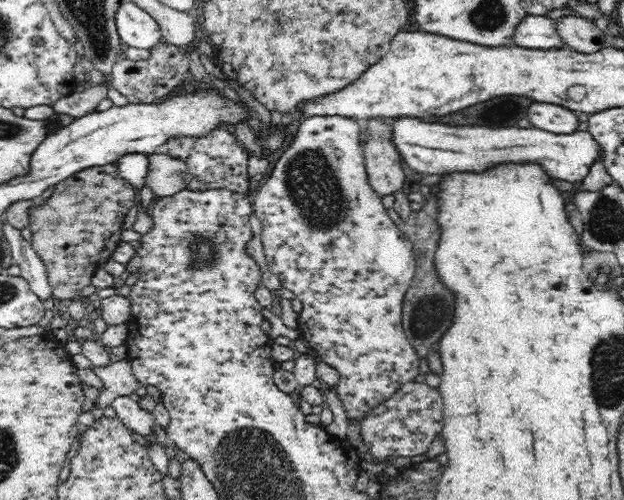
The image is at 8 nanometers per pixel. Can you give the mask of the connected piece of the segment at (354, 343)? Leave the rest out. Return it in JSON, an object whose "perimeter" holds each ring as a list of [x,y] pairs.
{"perimeter":[[[312,116],[304,120],[292,142],[287,146],[270,174],[270,178],[262,184],[262,188],[252,197],[253,213],[261,220],[261,242],[264,254],[268,262],[268,267],[280,280],[280,286],[287,288],[296,294],[298,300],[302,302],[302,310],[299,312],[296,330],[313,348],[314,354],[320,356],[322,360],[336,369],[340,374],[338,384],[330,389],[338,394],[342,401],[348,422],[360,423],[360,420],[373,410],[374,406],[382,404],[388,400],[403,384],[421,379],[421,372],[418,369],[420,358],[414,347],[409,343],[402,324],[402,308],[405,293],[407,292],[412,278],[414,278],[414,268],[417,260],[413,255],[413,244],[388,217],[387,209],[382,205],[382,197],[378,196],[369,185],[367,172],[365,169],[365,156],[363,155],[363,145],[360,137],[364,128],[363,121],[350,119],[342,116]]]}

